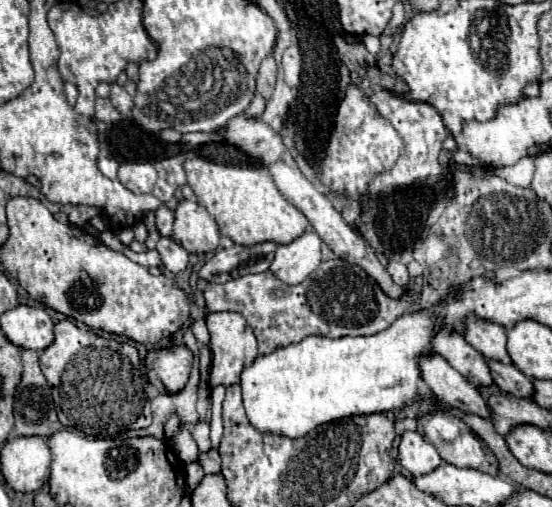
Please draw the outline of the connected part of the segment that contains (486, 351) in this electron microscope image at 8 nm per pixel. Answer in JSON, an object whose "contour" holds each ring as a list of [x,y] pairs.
{"contour":[[[470,318],[466,320],[464,338],[472,344],[484,358],[498,360],[510,364],[510,356],[506,352],[506,328],[488,320]]]}

